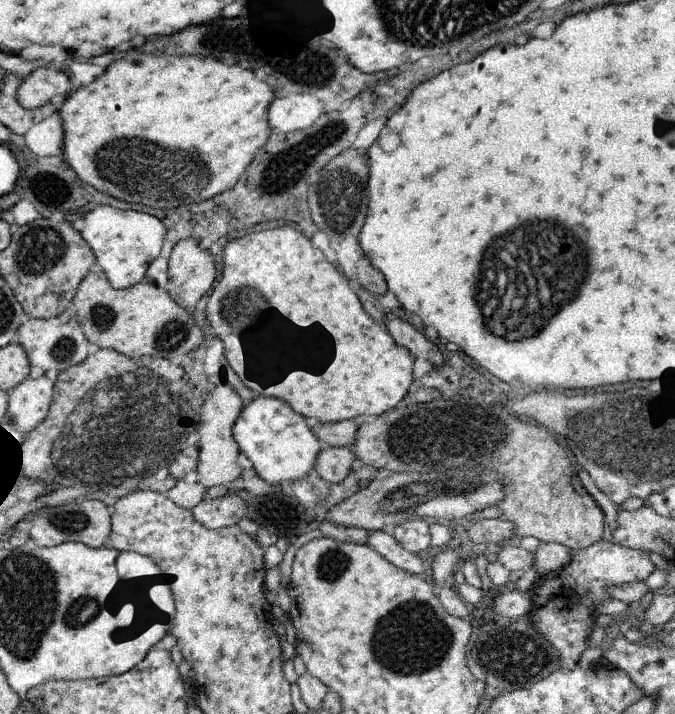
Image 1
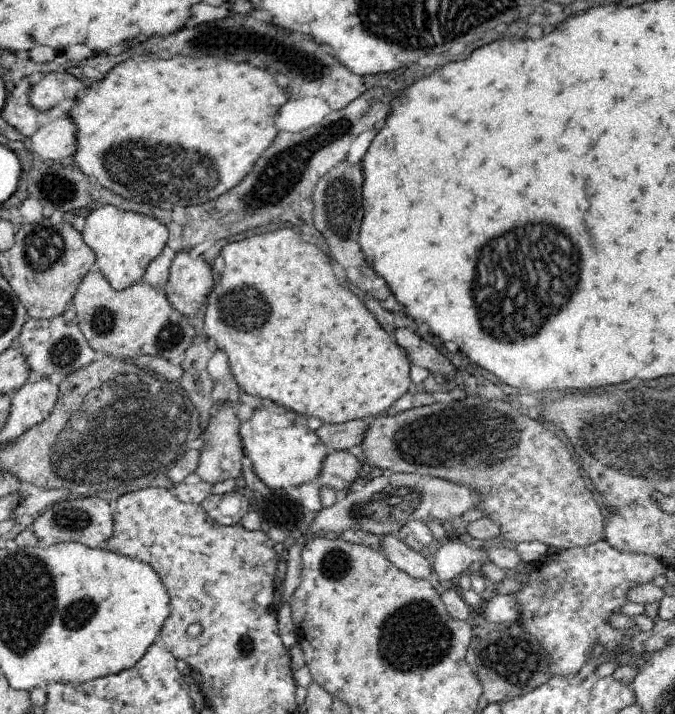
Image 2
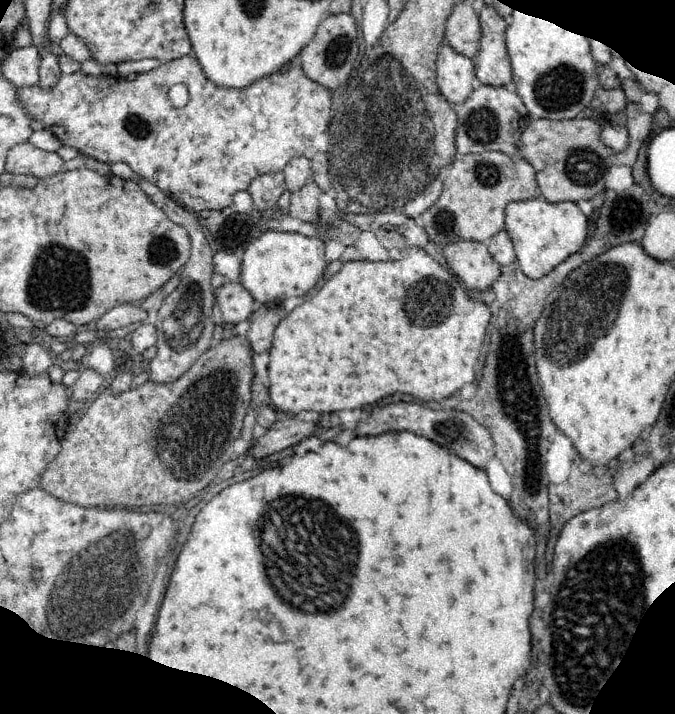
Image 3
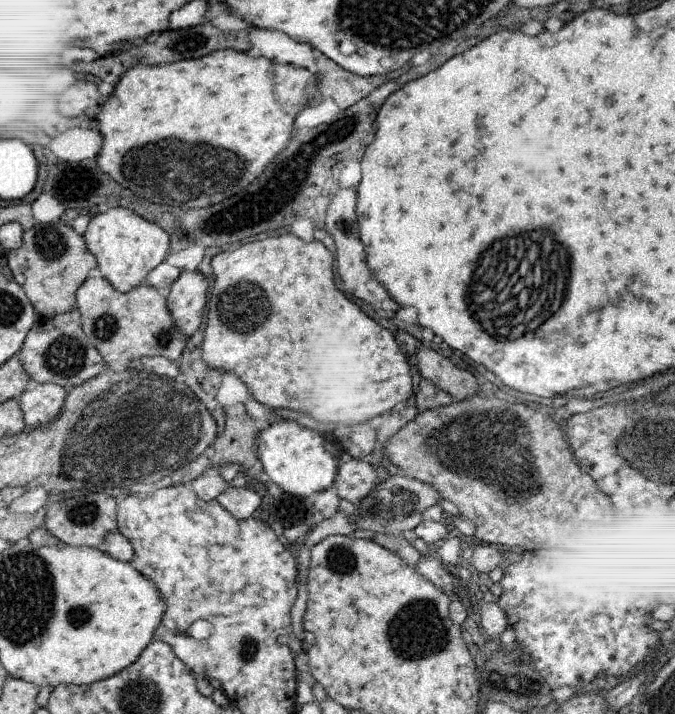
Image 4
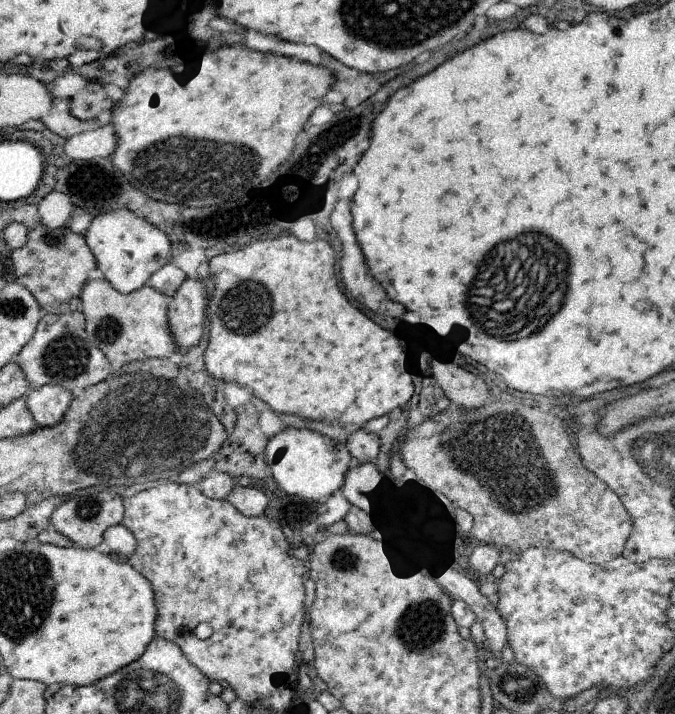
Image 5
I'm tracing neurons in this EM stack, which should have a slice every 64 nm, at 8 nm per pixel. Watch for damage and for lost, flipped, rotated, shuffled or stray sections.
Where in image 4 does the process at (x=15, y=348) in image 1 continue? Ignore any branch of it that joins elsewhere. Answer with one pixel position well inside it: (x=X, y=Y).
(x=9, y=381)

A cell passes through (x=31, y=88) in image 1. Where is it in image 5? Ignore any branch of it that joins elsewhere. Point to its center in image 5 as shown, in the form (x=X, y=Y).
(x=83, y=105)

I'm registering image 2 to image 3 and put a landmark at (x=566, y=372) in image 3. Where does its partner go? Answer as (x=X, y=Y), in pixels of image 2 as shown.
(x=231, y=154)

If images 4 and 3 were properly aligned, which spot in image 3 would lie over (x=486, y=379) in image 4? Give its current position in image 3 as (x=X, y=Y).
(x=241, y=472)

